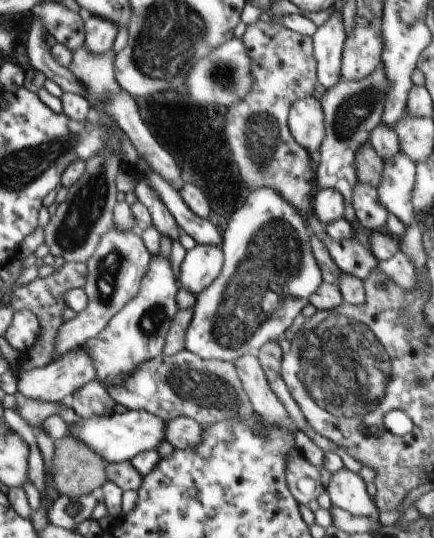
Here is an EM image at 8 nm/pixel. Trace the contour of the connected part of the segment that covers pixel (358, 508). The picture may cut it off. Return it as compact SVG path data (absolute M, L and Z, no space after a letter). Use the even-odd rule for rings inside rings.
M346 467L332 473L326 487L333 506L339 506L356 516L367 516L377 519L379 515L376 501L368 492L367 484L358 473Z

